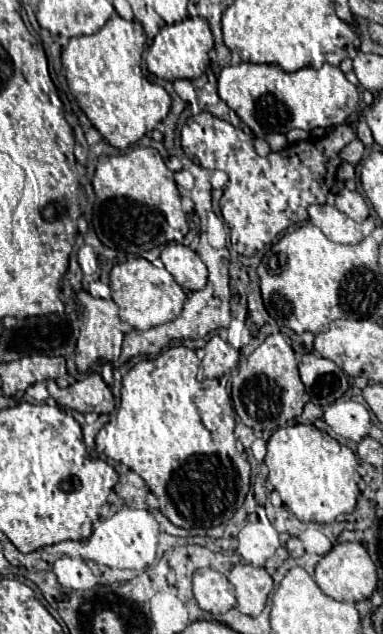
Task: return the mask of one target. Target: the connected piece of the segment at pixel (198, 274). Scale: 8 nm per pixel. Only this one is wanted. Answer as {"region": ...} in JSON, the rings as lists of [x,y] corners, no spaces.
{"region":[[[167,244],[161,252],[161,262],[171,272],[175,282],[185,290],[203,290],[207,284],[207,266],[203,260],[183,244]]]}

